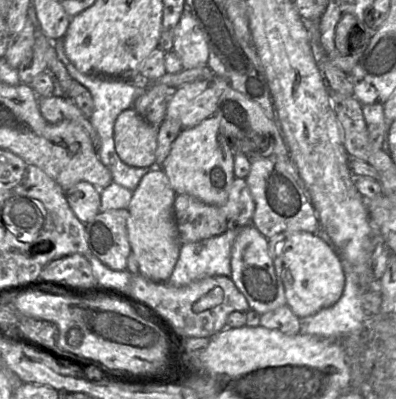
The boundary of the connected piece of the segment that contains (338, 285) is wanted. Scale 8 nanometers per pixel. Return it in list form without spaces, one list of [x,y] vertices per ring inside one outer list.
[[[285,231],[269,238],[269,254],[281,279],[287,306],[303,319],[335,304],[342,296],[345,277],[333,247],[315,233]]]

